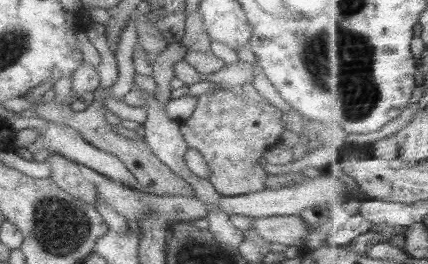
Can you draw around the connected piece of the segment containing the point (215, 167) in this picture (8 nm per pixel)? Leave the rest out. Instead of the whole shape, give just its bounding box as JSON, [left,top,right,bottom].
[179,83,285,196]

